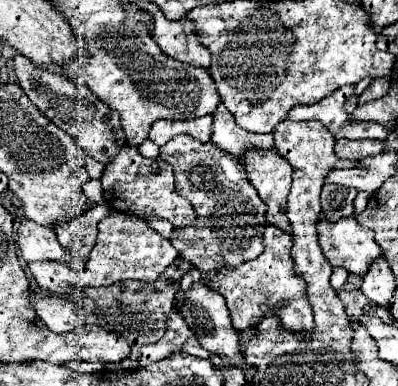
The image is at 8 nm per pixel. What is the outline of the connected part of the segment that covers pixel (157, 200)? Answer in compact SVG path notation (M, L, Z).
M125 145L119 151L119 155L105 167L101 181L103 181L105 203L119 213L127 213L135 217L159 215L171 221L173 227L185 227L195 221L195 211L191 203L175 191L171 165L161 159L145 159L137 147Z

